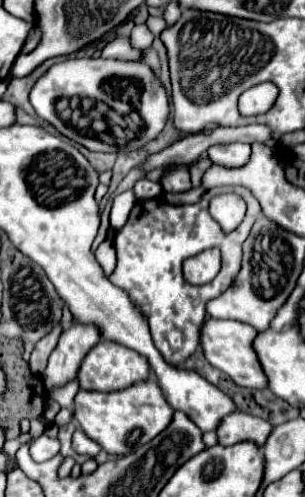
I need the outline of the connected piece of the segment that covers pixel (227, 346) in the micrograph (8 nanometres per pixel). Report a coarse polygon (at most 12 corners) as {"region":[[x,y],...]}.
{"region":[[208,318],[200,328],[206,360],[238,386],[266,388],[254,354],[256,330]]}

